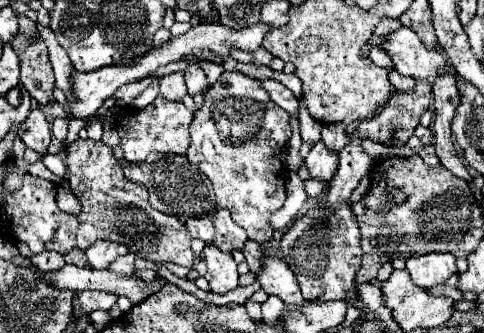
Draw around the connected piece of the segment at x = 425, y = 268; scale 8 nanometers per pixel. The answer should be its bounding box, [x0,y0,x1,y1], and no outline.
[407,254,457,288]

